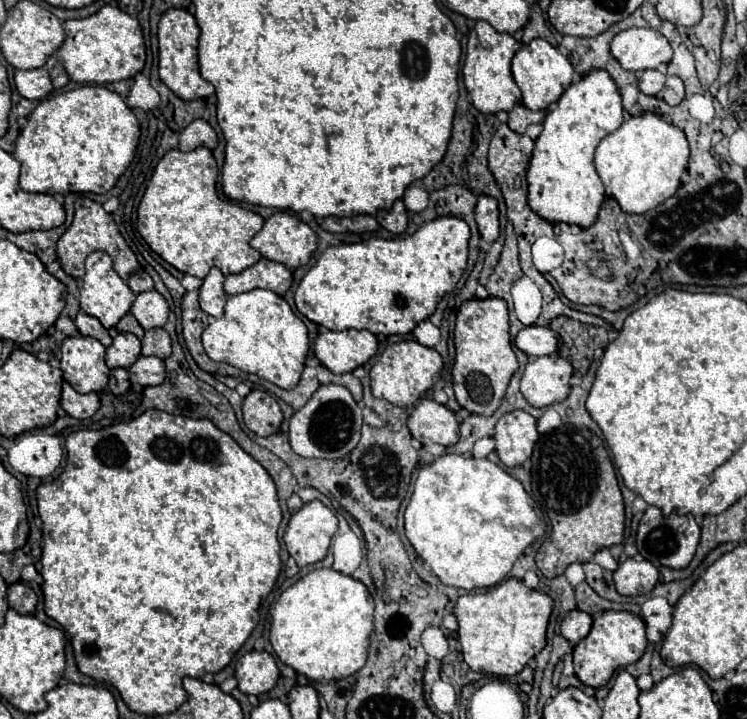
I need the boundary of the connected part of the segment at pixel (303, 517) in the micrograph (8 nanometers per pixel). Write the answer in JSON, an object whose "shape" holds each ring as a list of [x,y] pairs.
{"shape":[[[311,501],[291,515],[283,541],[289,555],[297,561],[297,565],[305,567],[325,559],[335,531],[335,513],[321,501]]]}

